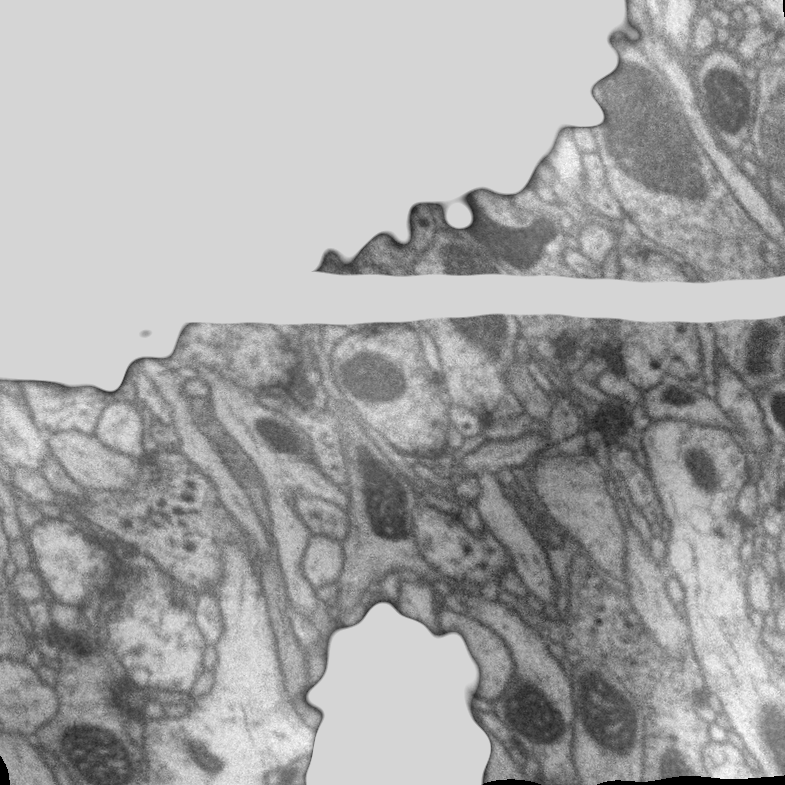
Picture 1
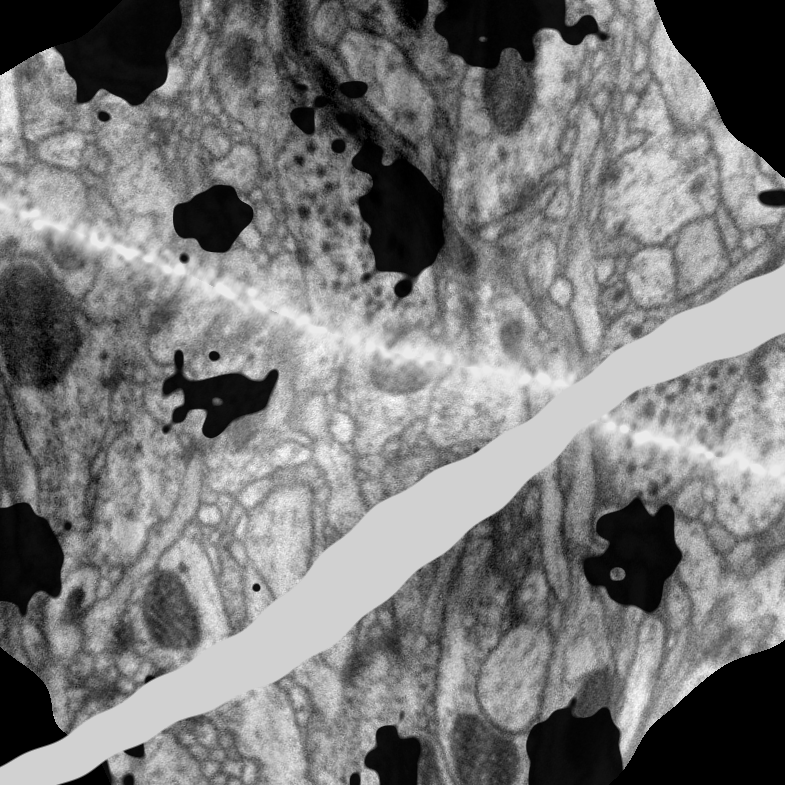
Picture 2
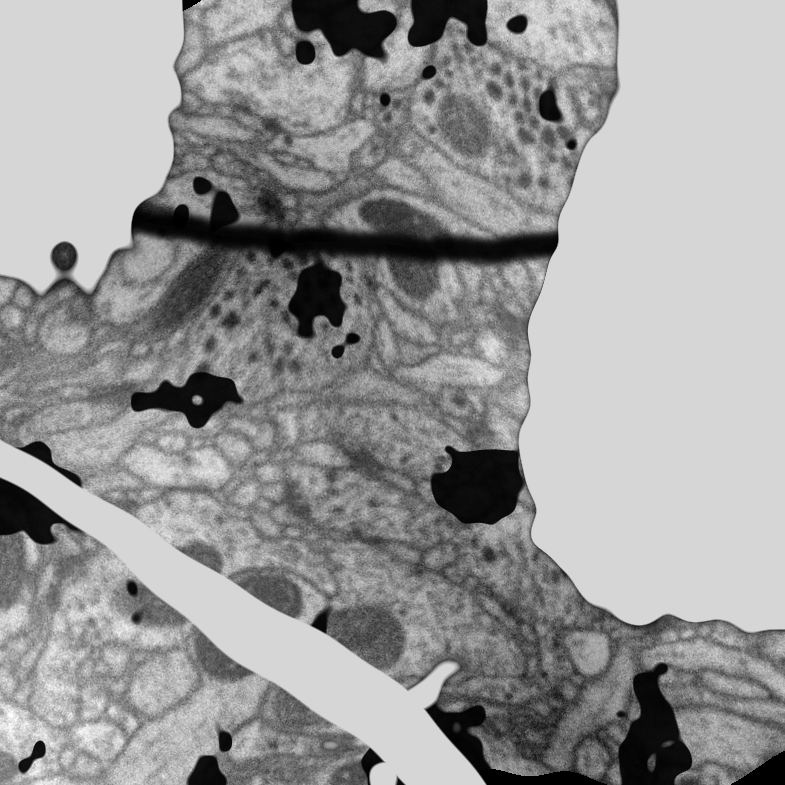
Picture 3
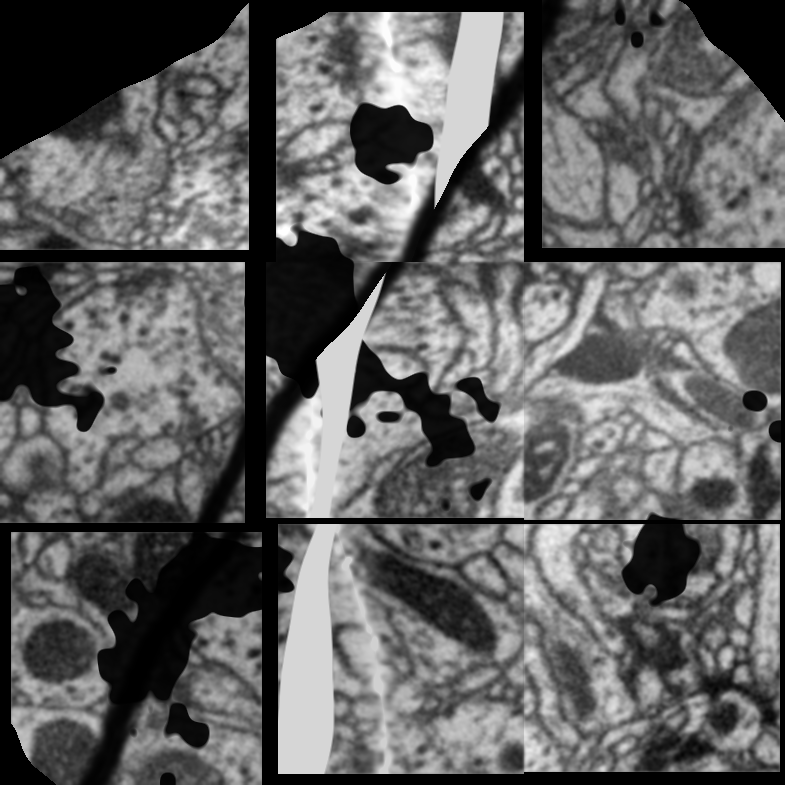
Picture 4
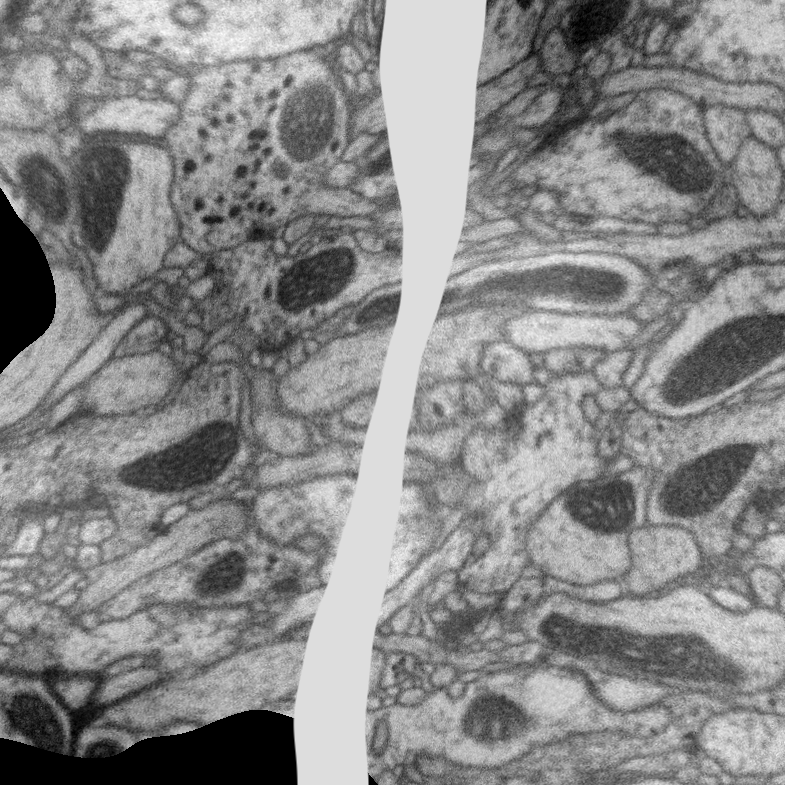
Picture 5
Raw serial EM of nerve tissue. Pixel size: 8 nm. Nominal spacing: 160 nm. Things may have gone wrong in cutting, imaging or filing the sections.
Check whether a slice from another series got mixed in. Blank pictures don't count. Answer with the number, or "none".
4

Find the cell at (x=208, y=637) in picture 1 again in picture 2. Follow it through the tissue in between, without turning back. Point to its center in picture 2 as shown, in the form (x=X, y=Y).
(x=688, y=501)

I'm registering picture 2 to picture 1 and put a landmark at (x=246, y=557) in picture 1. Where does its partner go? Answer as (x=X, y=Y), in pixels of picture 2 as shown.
(x=640, y=468)

